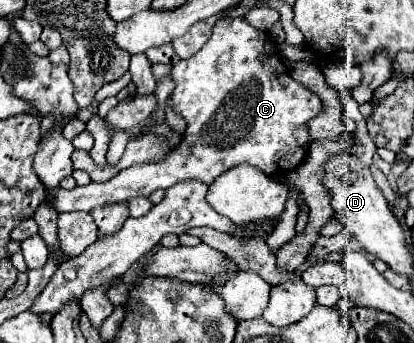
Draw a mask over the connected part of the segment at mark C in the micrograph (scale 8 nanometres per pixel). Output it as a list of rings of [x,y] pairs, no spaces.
[[[231,16],[219,20],[217,26],[213,28],[213,36],[197,54],[193,54],[189,60],[181,60],[179,64],[173,64],[173,80],[177,84],[171,94],[173,108],[177,114],[181,114],[187,120],[187,130],[179,148],[161,162],[133,164],[103,184],[91,182],[87,186],[77,186],[73,190],[55,188],[47,192],[49,206],[53,206],[57,212],[71,212],[71,210],[89,212],[95,206],[121,202],[135,196],[149,196],[157,188],[169,188],[189,178],[197,178],[203,180],[205,184],[211,184],[217,176],[221,176],[221,172],[245,162],[263,170],[269,176],[275,176],[281,174],[281,160],[285,174],[297,168],[307,156],[311,138],[307,134],[305,122],[309,122],[309,118],[321,112],[321,100],[317,94],[313,94],[309,88],[305,88],[303,84],[299,84],[287,74],[287,68],[279,56],[279,48],[271,38],[271,34],[253,28],[247,20],[231,18]]]

